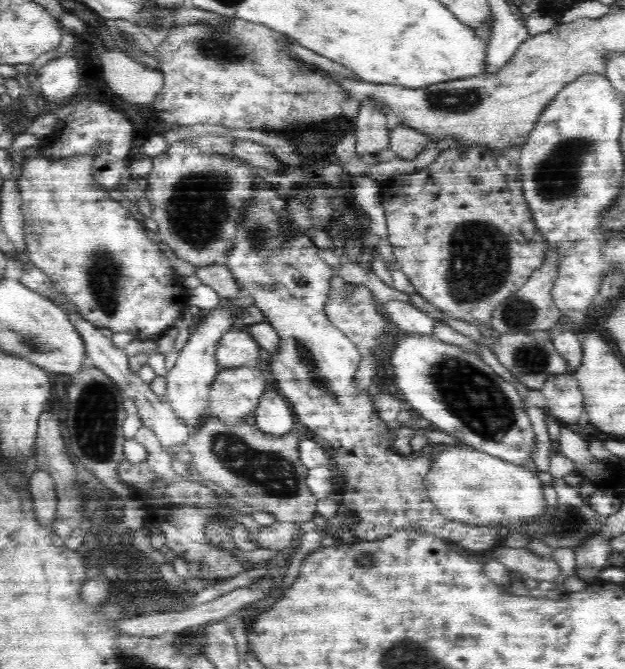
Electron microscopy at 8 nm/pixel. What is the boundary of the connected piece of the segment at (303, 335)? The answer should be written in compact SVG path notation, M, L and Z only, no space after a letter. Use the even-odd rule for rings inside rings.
M259 188L256 191L256 206L249 210L245 221L239 226L238 231L238 238L236 246L231 250L230 256L226 260L224 260L224 264L226 267L230 267L232 271L234 271L234 275L236 275L236 279L239 280L240 287L243 288L244 291L247 290L249 296L252 296L255 300L254 306L258 307L260 310L263 310L268 317L267 322L270 323L276 332L280 335L281 338L281 347L277 353L273 353L269 355L269 359L271 361L271 372L275 376L275 381L277 382L277 390L279 390L290 402L291 408L293 413L298 416L298 420L300 420L300 424L309 428L314 435L323 438L334 448L334 457L331 460L331 464L333 465L336 475L342 477L342 485L341 485L341 494L338 496L343 507L343 510L353 510L356 512L356 516L358 516L358 522L352 526L352 532L355 538L364 541L370 540L380 540L380 538L384 538L386 534L390 534L390 532L394 532L396 529L406 528L408 530L418 530L420 533L433 533L436 536L444 536L444 540L454 540L455 544L460 544L462 548L469 552L488 552L488 550L492 550L492 548L496 548L498 546L502 546L504 544L504 534L498 532L496 528L492 528L493 525L469 525L469 524L452 524L452 522L456 522L456 520L448 520L445 516L442 516L436 508L434 508L434 503L431 500L428 500L428 495L426 494L426 487L425 487L425 476L428 474L428 471L431 469L430 466L436 462L436 456L434 454L430 454L430 452L426 452L426 450L435 450L433 448L426 448L422 450L422 456L416 456L414 451L410 454L400 454L394 449L394 433L392 430L395 423L386 422L382 420L379 415L377 414L376 410L374 409L374 404L372 402L372 397L370 397L370 392L368 391L368 386L361 386L359 384L359 380L357 380L357 376L359 375L359 368L362 364L363 358L361 357L361 352L359 348L348 338L348 335L345 332L342 332L330 319L327 315L327 302L330 298L331 292L334 291L332 287L330 287L330 279L336 276L332 270L332 267L326 264L326 260L322 260L322 256L320 256L320 252L318 251L319 248L314 244L312 239L308 239L308 237L300 237L295 241L291 242L291 245L286 245L280 237L278 237L278 218L280 218L280 209L285 206L285 200L283 200L284 196L279 197L272 189L262 189ZM256 282L273 282L275 284L275 289L273 291L266 291L266 289L260 289L260 287L256 287Z

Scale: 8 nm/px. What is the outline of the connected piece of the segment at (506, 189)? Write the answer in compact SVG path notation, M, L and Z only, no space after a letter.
M460 141L456 142L453 147L439 152L439 156L428 165L417 169L415 172L409 174L400 174L390 178L381 185L381 192L384 208L384 218L387 226L387 238L394 254L394 258L401 265L401 270L408 275L412 281L416 293L425 297L430 303L439 307L452 317L465 319L467 322L478 324L484 323L490 325L490 312L504 300L516 292L528 276L538 269L545 258L545 252L548 250L548 238L538 228L533 210L530 208L530 203L526 200L526 193L524 193L524 184L521 179L521 152L513 151L512 149L505 149L498 151L490 144L476 143L474 141Z

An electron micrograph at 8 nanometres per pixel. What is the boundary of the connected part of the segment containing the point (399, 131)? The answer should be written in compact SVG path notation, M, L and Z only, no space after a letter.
M399 124L394 130L389 130L389 143L387 147L397 157L412 159L418 156L427 146L430 136L418 131L412 126Z

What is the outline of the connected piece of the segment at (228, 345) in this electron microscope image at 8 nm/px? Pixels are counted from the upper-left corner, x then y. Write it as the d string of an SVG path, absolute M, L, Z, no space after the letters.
M249 325L246 326L232 329L222 337L216 351L219 366L251 364L263 356L263 348L255 336L252 336Z

